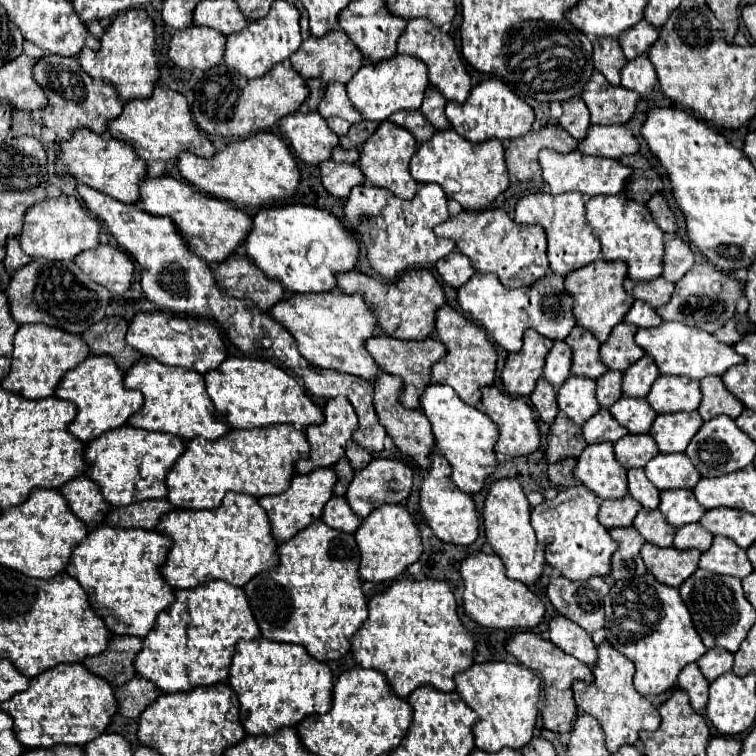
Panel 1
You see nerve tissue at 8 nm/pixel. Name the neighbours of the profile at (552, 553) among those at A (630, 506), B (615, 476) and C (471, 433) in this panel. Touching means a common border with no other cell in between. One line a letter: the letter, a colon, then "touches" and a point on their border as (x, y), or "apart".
A: touches (597, 517)
B: touches (591, 490)
C: apart

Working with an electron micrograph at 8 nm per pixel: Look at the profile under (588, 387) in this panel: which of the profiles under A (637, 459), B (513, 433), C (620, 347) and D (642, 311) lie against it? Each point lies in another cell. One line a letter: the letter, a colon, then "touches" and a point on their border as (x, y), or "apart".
A: apart
B: apart
C: apart
D: apart

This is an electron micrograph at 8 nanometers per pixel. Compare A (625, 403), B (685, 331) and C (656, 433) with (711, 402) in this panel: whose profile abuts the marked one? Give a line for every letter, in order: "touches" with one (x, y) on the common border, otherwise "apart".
A: apart
B: touches (709, 375)
C: touches (700, 416)

